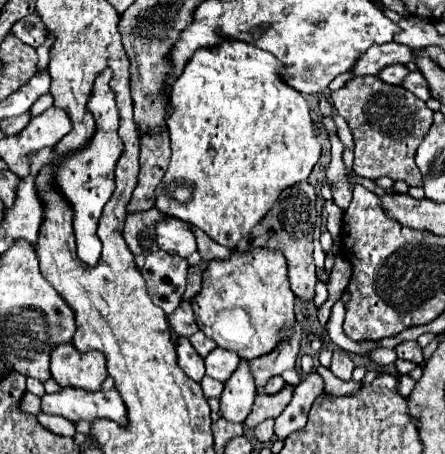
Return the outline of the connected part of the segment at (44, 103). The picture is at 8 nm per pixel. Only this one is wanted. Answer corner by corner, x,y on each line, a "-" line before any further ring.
48,93
42,95
31,107
29,111
30,117
32,118
38,116
40,113
53,106
53,102
54,100
51,94

